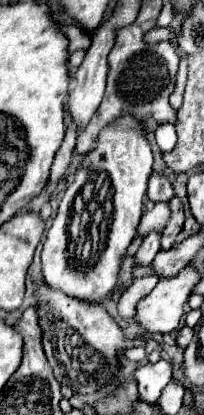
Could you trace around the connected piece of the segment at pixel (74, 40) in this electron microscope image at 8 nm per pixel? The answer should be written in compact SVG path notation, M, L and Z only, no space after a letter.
M68 25L68 27L60 27L64 33L66 33L66 37L70 39L70 51L76 51L76 49L88 49L88 45L90 45L90 37L84 33L84 31L80 31L80 27L74 27L74 25Z

